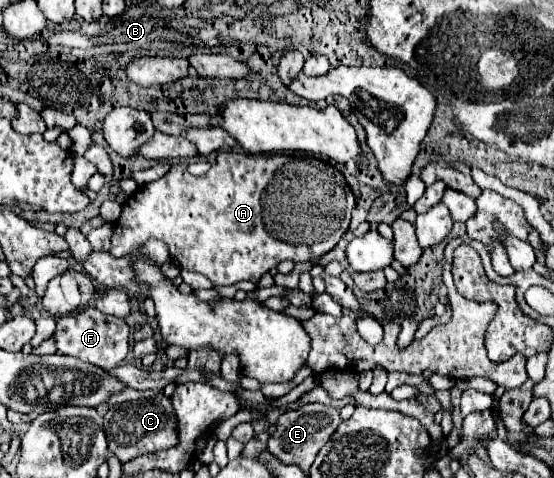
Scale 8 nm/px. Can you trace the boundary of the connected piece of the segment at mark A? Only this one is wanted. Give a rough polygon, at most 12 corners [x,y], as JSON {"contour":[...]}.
{"contour":[[220,152],[140,186],[110,252],[216,286],[328,254],[356,196],[314,154]]}

